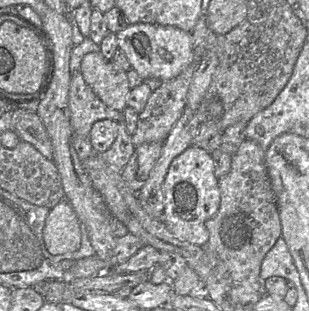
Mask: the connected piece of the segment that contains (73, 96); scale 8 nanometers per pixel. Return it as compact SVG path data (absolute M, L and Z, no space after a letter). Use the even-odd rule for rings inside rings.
M80 72L71 74L68 108L73 133L87 137L96 121L123 120L122 112L104 104L86 84Z

